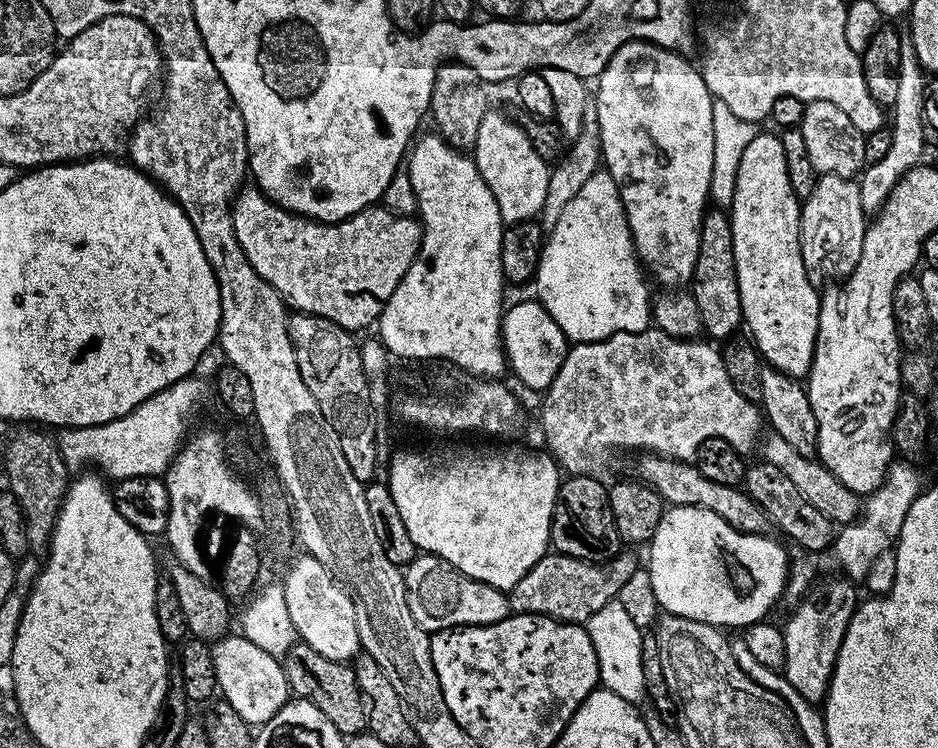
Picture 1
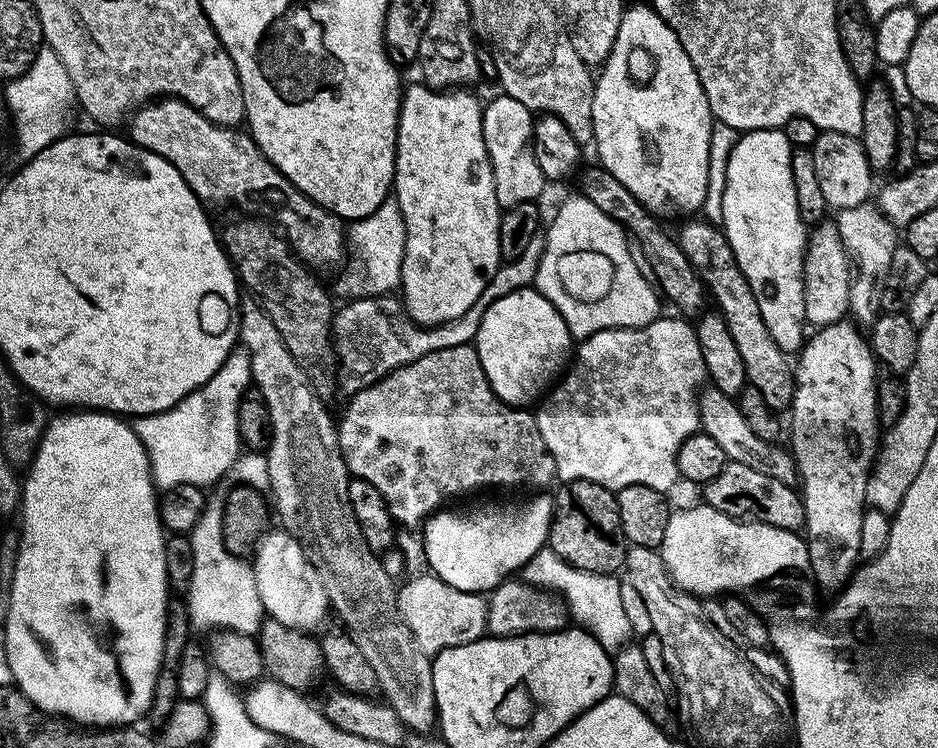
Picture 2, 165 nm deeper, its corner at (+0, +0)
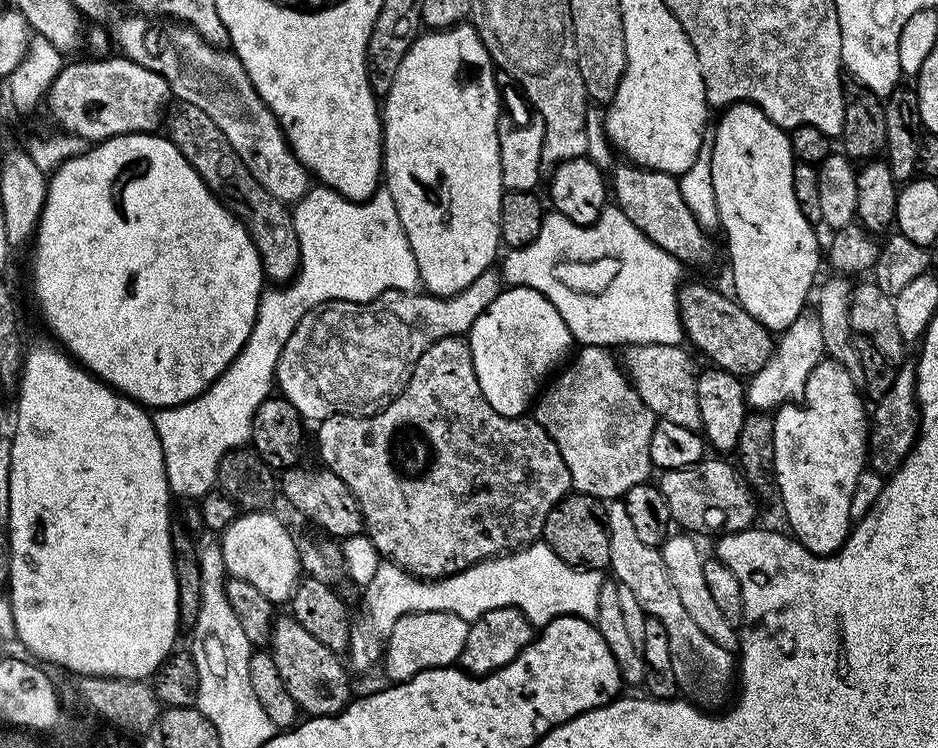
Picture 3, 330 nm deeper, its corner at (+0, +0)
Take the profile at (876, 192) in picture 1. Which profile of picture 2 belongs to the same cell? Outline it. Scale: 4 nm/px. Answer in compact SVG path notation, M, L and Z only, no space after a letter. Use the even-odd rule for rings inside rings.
M872 202L862 206L839 209L835 213L834 223L854 269L850 301L851 315L856 315L854 320L857 325L870 326L876 321L881 311L880 295L884 292L884 284L886 288L890 258L894 258L894 250L898 246L898 229L881 214L879 208Z

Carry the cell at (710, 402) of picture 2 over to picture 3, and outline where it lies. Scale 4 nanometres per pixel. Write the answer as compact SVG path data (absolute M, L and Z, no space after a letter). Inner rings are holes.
M633 344L623 349L622 367L642 402L657 418L700 432L696 397L698 372L692 369L692 360L682 349L680 344Z

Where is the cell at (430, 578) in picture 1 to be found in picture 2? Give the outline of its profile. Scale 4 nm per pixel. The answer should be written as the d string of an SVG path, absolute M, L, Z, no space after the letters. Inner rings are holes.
M424 574L413 575L416 576L413 580L408 580L404 585L402 583L399 585L396 605L400 611L400 616L410 630L410 634L414 634L414 642L418 642L418 646L426 655L431 658L444 648L474 642L488 632L488 601L481 593L463 592L446 582L442 582L437 576L431 574L420 575Z

